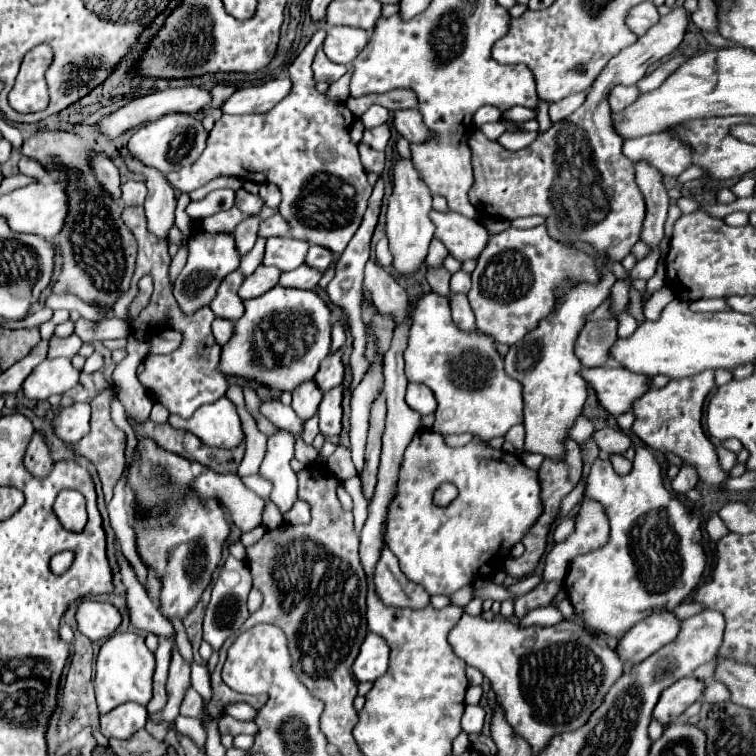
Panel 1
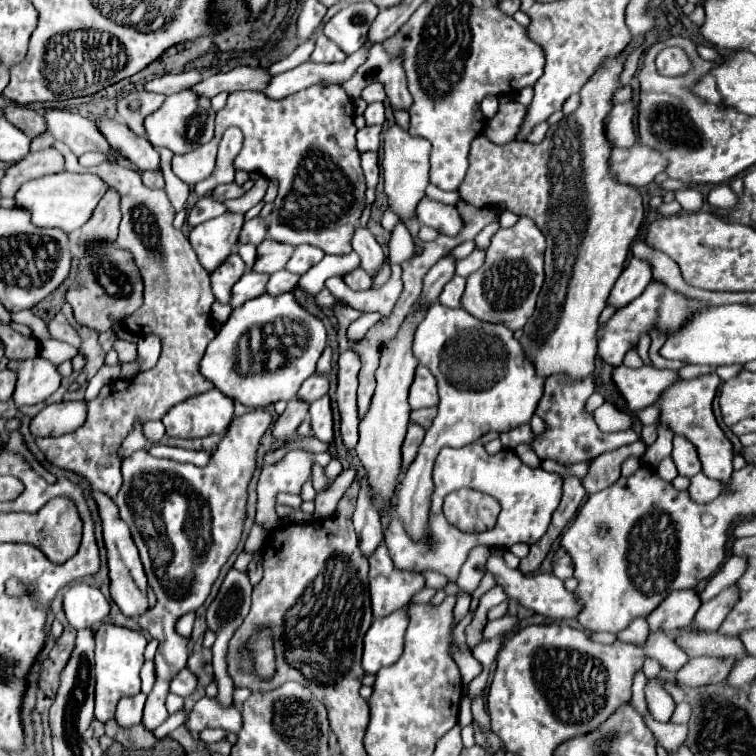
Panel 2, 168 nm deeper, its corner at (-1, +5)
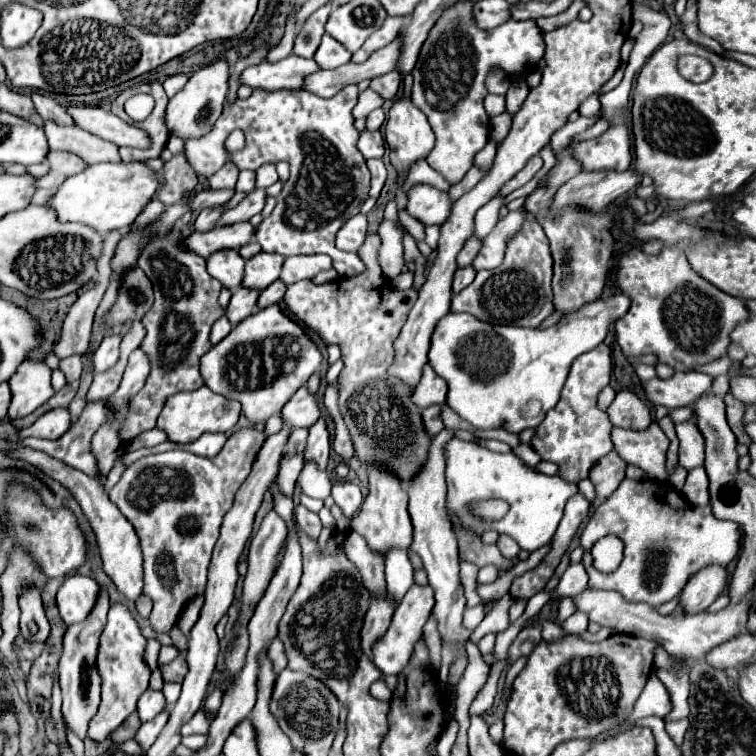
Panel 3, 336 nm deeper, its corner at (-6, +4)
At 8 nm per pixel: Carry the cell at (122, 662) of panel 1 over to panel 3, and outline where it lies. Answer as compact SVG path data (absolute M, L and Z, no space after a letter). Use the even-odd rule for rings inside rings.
M115 603L109 609L109 623L101 635L99 653L97 653L97 669L103 679L103 695L97 715L89 723L87 737L95 741L103 741L111 731L115 731L133 711L139 695L149 687L147 663L143 663L143 651L147 647L147 639L141 635L137 621L129 613L125 605Z

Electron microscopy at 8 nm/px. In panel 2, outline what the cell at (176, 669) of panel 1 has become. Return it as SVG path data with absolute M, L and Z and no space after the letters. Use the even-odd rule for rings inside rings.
M252 410L234 418L204 468L166 458L160 460L150 456L148 450L138 450L122 462L122 488L114 502L120 510L120 518L130 526L148 584L158 598L156 606L138 618L140 626L160 642L154 658L156 682L148 694L142 718L144 728L150 732L168 718L164 700L170 678L186 666L188 640L174 630L174 624L182 614L198 610L204 604L222 564L238 546L248 484L256 470L258 444L270 424L272 416L264 410Z

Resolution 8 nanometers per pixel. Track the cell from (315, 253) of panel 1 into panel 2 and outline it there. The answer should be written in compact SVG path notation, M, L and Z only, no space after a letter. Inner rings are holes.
M298 246L292 254L292 258L286 264L286 270L292 274L302 276L304 272L308 272L314 264L318 264L324 258L322 250L314 248L314 246Z

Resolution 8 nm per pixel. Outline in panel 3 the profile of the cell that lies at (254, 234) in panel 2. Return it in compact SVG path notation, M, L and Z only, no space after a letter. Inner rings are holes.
M245 221L245 223L227 225L227 227L215 227L207 233L195 231L185 239L185 243L189 245L191 251L207 259L211 253L217 253L217 251L225 251L225 249L239 251L239 247L247 245L253 237L255 237L255 227L249 221Z

